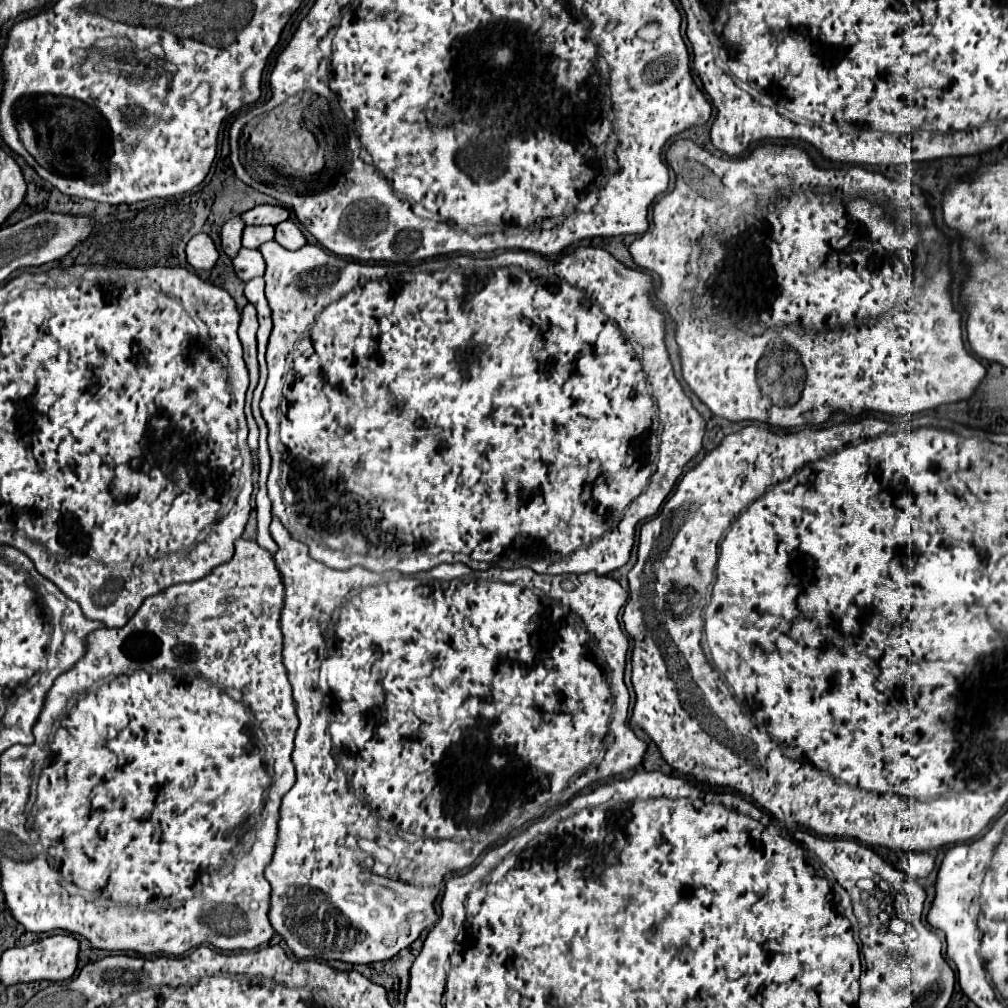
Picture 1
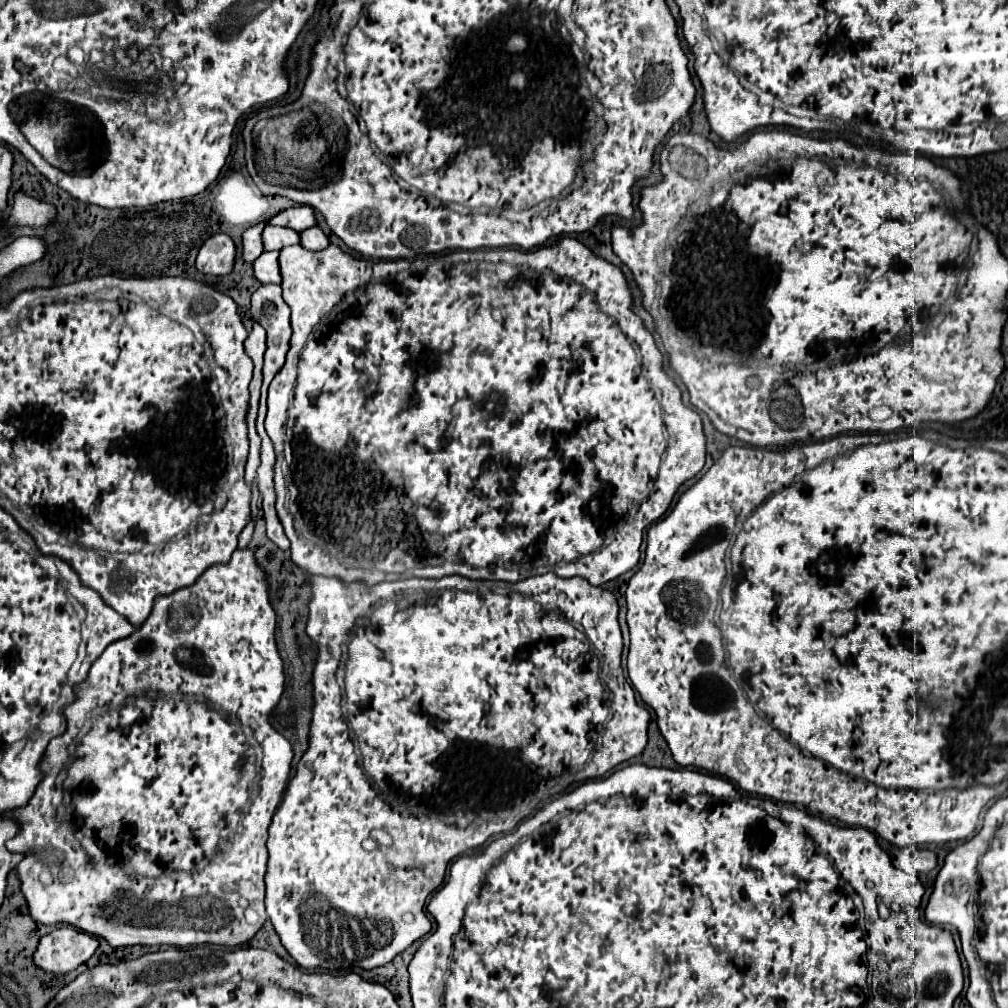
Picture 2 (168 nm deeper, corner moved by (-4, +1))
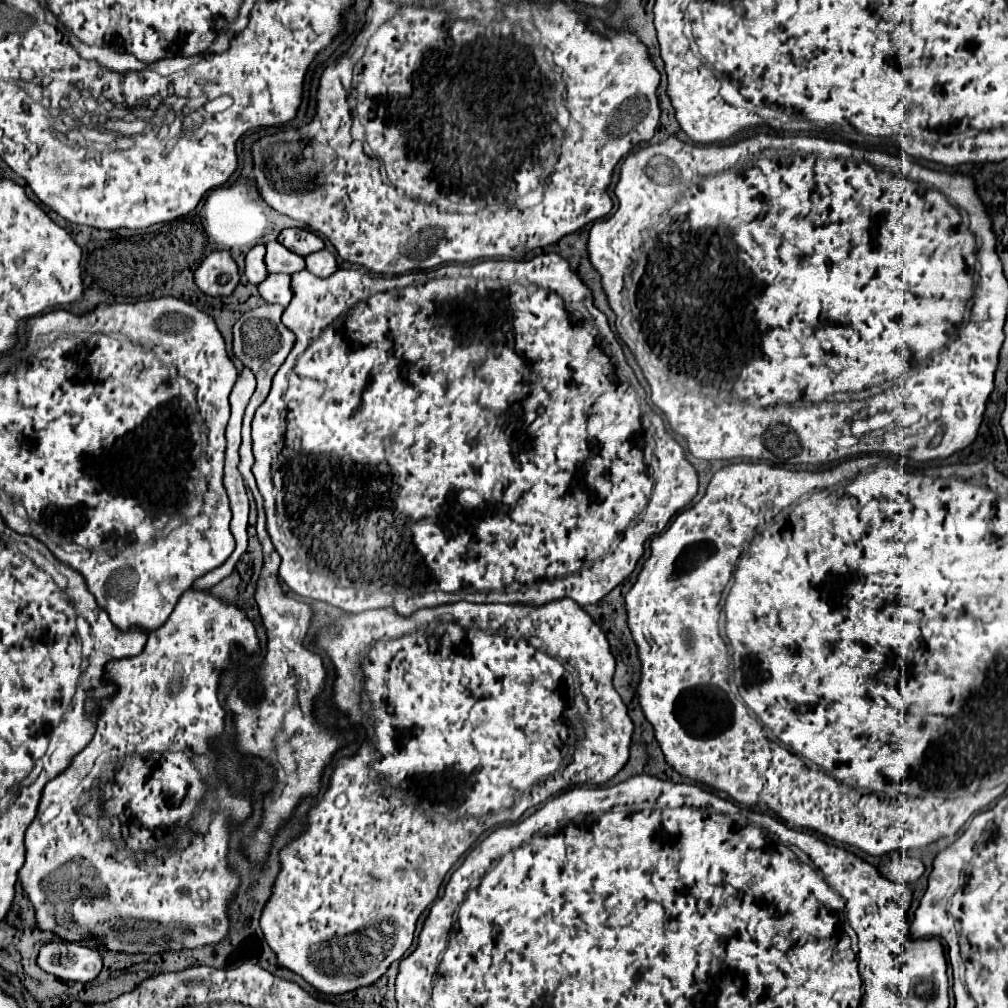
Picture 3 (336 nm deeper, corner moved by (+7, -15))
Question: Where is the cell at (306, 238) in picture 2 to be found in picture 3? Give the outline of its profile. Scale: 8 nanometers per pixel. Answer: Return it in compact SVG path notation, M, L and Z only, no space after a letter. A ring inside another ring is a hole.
M320 250L320 252L306 256L306 268L316 276L326 278L326 276L332 276L338 270L338 262L328 250Z

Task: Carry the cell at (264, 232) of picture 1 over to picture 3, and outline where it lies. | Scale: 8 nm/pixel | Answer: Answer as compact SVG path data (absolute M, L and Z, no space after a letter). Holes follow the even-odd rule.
M270 242L266 244L266 266L268 266L268 272L294 274L294 272L304 270L306 262L302 256L290 252L280 242Z

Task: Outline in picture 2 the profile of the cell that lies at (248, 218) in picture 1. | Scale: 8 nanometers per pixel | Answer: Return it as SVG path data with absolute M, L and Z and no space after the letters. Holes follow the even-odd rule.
M293 206L293 208L281 210L279 214L271 216L267 220L267 224L287 226L287 228L293 228L295 232L301 232L305 228L315 226L315 216L313 216L313 210L309 206Z

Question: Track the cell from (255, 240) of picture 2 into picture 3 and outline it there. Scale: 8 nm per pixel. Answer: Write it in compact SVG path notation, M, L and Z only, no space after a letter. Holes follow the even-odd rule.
M256 244L248 254L246 254L246 276L252 284L260 284L262 280L266 280L266 264L264 264L264 254L266 254L266 246L264 244Z

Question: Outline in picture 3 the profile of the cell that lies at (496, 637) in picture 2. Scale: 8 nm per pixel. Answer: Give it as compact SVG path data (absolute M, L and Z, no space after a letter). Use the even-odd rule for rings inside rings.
M570 598L554 600L554 602L548 602L538 608L520 606L520 604L508 606L508 604L458 602L458 604L444 604L444 606L436 606L436 608L422 608L418 612L414 612L410 618L402 618L402 616L394 614L392 610L374 610L364 616L360 614L360 616L340 618L336 622L336 626L324 630L318 636L318 646L326 648L330 658L334 660L334 666L338 672L336 688L334 688L334 702L348 718L360 716L360 704L362 704L362 692L364 692L364 680L366 680L366 694L372 702L372 710L368 712L368 716L372 716L376 722L376 742L374 742L376 758L372 760L372 747L364 740L355 755L338 760L332 780L330 780L330 790L308 814L306 832L300 838L292 840L280 852L282 870L274 882L272 896L270 896L268 904L264 906L260 926L264 930L264 936L270 944L270 948L278 956L280 966L300 974L318 992L344 994L344 992L352 992L360 986L374 984L388 970L388 966L392 962L400 960L410 950L412 940L414 940L416 922L422 916L422 912L436 900L438 888L440 888L444 876L458 862L458 858L486 830L490 830L492 826L502 824L502 822L516 822L528 808L542 804L544 800L552 798L552 794L554 796L560 794L564 788L578 786L578 784L598 786L598 784L604 784L606 780L610 780L628 760L628 748L630 748L630 736L632 736L634 724L628 718L628 710L626 710L620 694L612 686L616 660L610 654L606 636L602 634L600 626L594 624L594 620ZM418 624L440 624L440 626L436 628L436 632L430 632L428 628L414 632L414 628L418 628ZM470 624L482 624L482 628L490 628L490 632L510 632L510 634L488 634L488 632L480 630L478 626L470 628ZM576 678L580 680L580 686L578 686L580 694L588 704L588 712L582 716L582 722L580 722L580 726L582 726L580 736L574 734L574 726L566 724L566 720L574 722L574 708L568 700L568 692L576 688ZM522 796L524 796L522 806L514 806L514 802ZM430 800L434 800L434 804L442 804L442 808L418 808L418 806L430 806Z

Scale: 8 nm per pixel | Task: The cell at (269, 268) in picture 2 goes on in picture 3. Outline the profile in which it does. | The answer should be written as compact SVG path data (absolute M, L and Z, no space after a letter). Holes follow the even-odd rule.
M270 274L262 284L258 284L260 296L270 304L290 304L292 292L290 292L290 276L288 274Z

